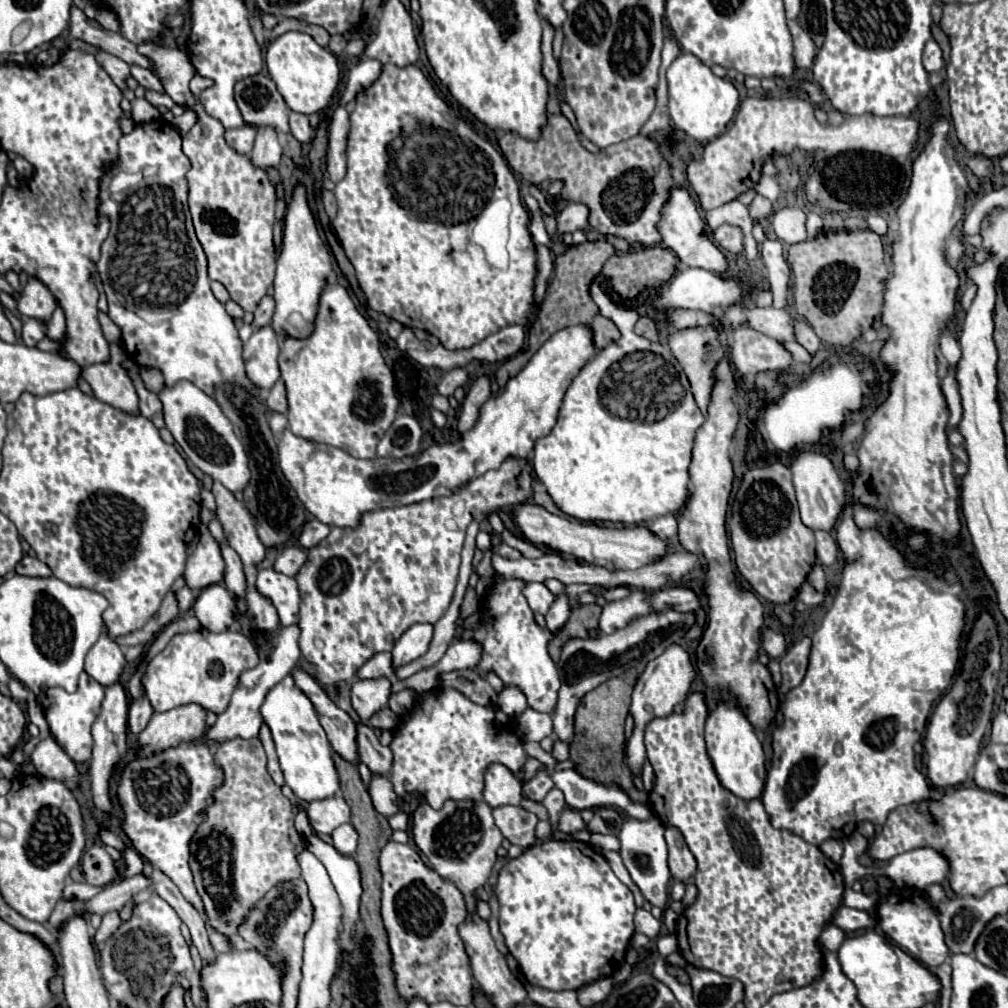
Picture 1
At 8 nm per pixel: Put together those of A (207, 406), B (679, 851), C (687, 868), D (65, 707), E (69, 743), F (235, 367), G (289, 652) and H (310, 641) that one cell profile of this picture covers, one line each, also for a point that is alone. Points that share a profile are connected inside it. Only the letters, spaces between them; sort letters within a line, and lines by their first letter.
A
B C
D E
F
G
H

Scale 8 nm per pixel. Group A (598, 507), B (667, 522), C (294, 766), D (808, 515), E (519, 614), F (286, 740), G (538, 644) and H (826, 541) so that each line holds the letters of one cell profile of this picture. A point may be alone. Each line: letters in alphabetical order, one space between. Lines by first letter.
A
B
C F
D
E G
H

